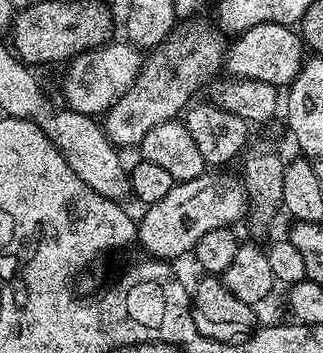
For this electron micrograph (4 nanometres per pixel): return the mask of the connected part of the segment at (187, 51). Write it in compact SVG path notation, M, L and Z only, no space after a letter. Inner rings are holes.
M175 28L156 51L145 58L134 86L104 114L106 137L115 147L141 146L144 135L148 135L152 127L175 120L195 100L194 91L201 87L202 81L223 68L223 38L214 33L206 29Z

